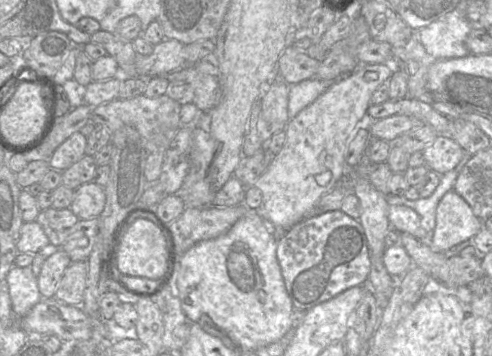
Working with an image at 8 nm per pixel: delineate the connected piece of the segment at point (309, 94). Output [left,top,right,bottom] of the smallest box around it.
[288,77,334,119]

